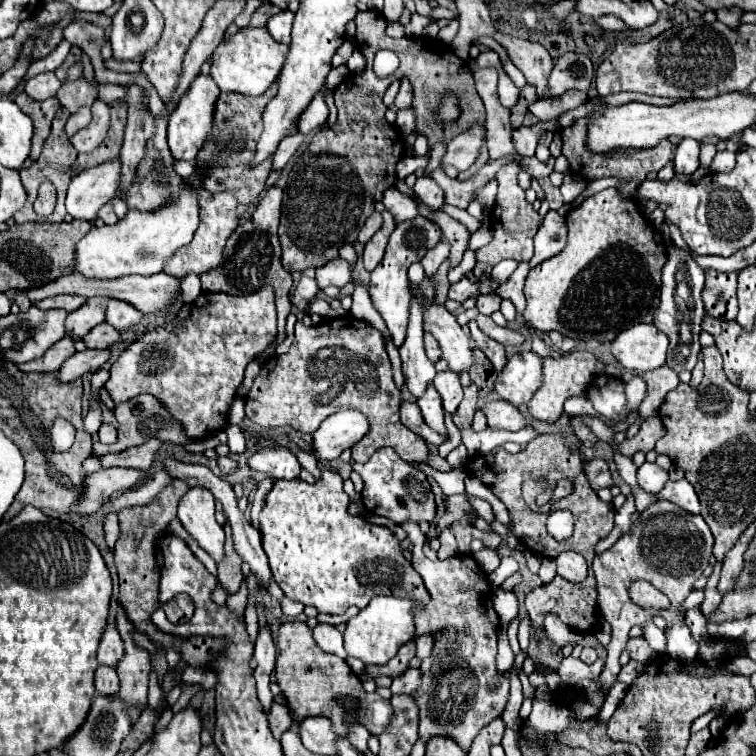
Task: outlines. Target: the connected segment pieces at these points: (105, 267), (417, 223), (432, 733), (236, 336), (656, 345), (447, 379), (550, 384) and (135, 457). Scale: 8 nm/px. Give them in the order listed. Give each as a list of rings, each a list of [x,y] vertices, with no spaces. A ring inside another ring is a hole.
[[[194,167],[194,173],[184,181],[184,187],[180,189],[180,193],[176,197],[172,197],[170,201],[166,201],[164,205],[160,205],[154,211],[138,211],[138,209],[128,209],[126,217],[120,219],[116,225],[102,225],[102,227],[94,227],[76,247],[76,271],[84,277],[96,277],[96,279],[118,279],[118,277],[126,277],[126,275],[154,275],[160,273],[164,269],[166,259],[170,259],[180,247],[184,247],[186,243],[192,241],[194,231],[200,225],[200,217],[198,217],[198,187],[200,181],[204,177],[202,167]]]
[[[420,215],[414,217],[412,221],[404,221],[390,235],[390,241],[386,245],[386,253],[384,253],[382,263],[378,263],[378,267],[370,273],[368,293],[370,293],[372,305],[376,307],[380,317],[384,319],[384,323],[390,331],[392,343],[396,347],[400,347],[406,339],[406,327],[408,327],[408,315],[410,315],[412,293],[410,293],[410,281],[406,277],[406,271],[414,261],[420,261],[426,255],[428,249],[436,247],[440,239],[442,239],[442,233],[440,233],[438,225],[434,225],[432,221],[428,221]]]
[[[404,521],[402,529],[412,541],[412,567],[424,577],[424,585],[430,591],[430,605],[426,609],[414,610],[414,623],[416,623],[416,637],[422,637],[426,633],[434,635],[434,647],[430,659],[424,659],[420,665],[420,687],[410,693],[418,707],[418,735],[424,743],[428,743],[434,737],[450,737],[458,747],[468,753],[474,737],[480,733],[482,727],[492,723],[496,717],[502,715],[506,701],[508,701],[508,679],[500,679],[496,691],[488,691],[486,685],[490,679],[496,679],[496,639],[498,639],[498,615],[492,607],[492,589],[488,583],[486,573],[482,573],[480,565],[474,561],[472,555],[456,555],[446,561],[428,561],[422,553],[424,535],[414,521]]]
[[[264,287],[252,295],[226,295],[226,293],[206,293],[202,291],[194,303],[188,303],[186,319],[170,319],[164,325],[148,327],[148,331],[134,341],[110,367],[110,379],[104,389],[118,405],[130,401],[140,393],[150,393],[162,407],[182,425],[186,437],[198,441],[206,439],[228,427],[228,409],[236,397],[238,387],[244,379],[244,369],[254,361],[264,349],[268,349],[276,339],[276,305],[274,289]]]
[[[640,323],[624,329],[612,341],[610,351],[624,369],[632,373],[646,373],[664,365],[666,349],[668,337],[664,333],[658,333],[654,325]]]
[[[444,371],[434,377],[434,387],[442,397],[442,407],[448,413],[454,413],[462,401],[462,385],[454,371]]]
[[[572,351],[562,357],[548,357],[544,359],[542,365],[542,385],[534,393],[534,397],[528,403],[528,413],[530,417],[542,421],[542,423],[556,423],[560,415],[564,413],[564,401],[576,395],[584,395],[586,387],[590,385],[594,377],[594,367],[596,367],[596,357],[588,351]]]
[[[146,441],[144,445],[124,449],[120,453],[108,453],[100,457],[102,467],[128,467],[128,469],[150,469],[154,463],[156,451],[162,445],[162,441]]]

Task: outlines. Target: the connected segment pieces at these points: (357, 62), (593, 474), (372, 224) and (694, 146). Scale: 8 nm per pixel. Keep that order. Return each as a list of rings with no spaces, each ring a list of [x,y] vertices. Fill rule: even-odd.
[[[356,49],[346,63],[351,74],[362,73],[366,67],[366,59],[359,49]]]
[[[592,459],[590,463],[584,463],[584,473],[588,479],[588,485],[598,491],[602,487],[612,487],[612,477],[610,477],[610,469],[608,463],[602,459]]]
[[[374,211],[374,213],[368,217],[368,221],[364,223],[364,227],[362,227],[360,235],[358,235],[358,241],[360,241],[362,245],[366,245],[366,243],[370,241],[370,237],[372,237],[380,227],[382,227],[382,215]]]
[[[684,139],[678,147],[676,147],[676,155],[674,155],[674,171],[676,175],[692,175],[698,167],[698,151],[700,151],[700,143],[694,139]]]

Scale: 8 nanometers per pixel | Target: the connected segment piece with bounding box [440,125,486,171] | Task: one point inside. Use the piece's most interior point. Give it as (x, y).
(462, 152)

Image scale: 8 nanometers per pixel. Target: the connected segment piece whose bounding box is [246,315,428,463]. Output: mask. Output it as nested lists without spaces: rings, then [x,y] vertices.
[[[344,315],[338,319],[328,319],[316,327],[304,327],[300,321],[295,325],[294,343],[290,345],[290,351],[280,357],[270,357],[258,377],[254,379],[254,385],[246,397],[246,417],[262,427],[292,427],[302,433],[314,433],[318,425],[336,411],[342,409],[358,409],[368,417],[370,429],[358,441],[350,451],[352,459],[356,463],[366,463],[368,457],[380,449],[380,447],[392,447],[404,461],[416,463],[424,461],[428,455],[428,447],[424,439],[416,433],[412,433],[408,427],[400,423],[400,391],[396,389],[392,381],[392,365],[388,359],[388,353],[384,349],[384,339],[378,329],[374,329],[370,323],[360,321],[352,315]]]

